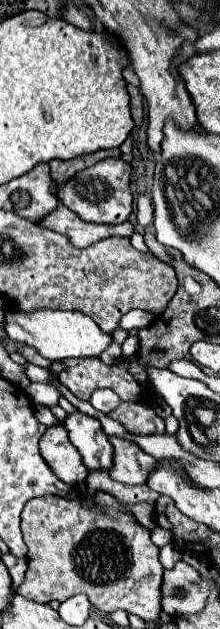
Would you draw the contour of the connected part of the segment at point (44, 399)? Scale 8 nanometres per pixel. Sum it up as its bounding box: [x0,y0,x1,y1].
[26,384,62,406]

